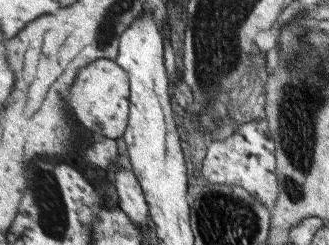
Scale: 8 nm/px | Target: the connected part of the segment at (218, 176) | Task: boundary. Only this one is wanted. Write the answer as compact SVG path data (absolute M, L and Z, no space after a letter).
M265 120L246 122L240 124L231 137L208 141L200 173L205 182L237 185L243 188L257 199L257 203L271 210L282 185L275 174L277 160L273 156L273 142L265 136L265 126Z

